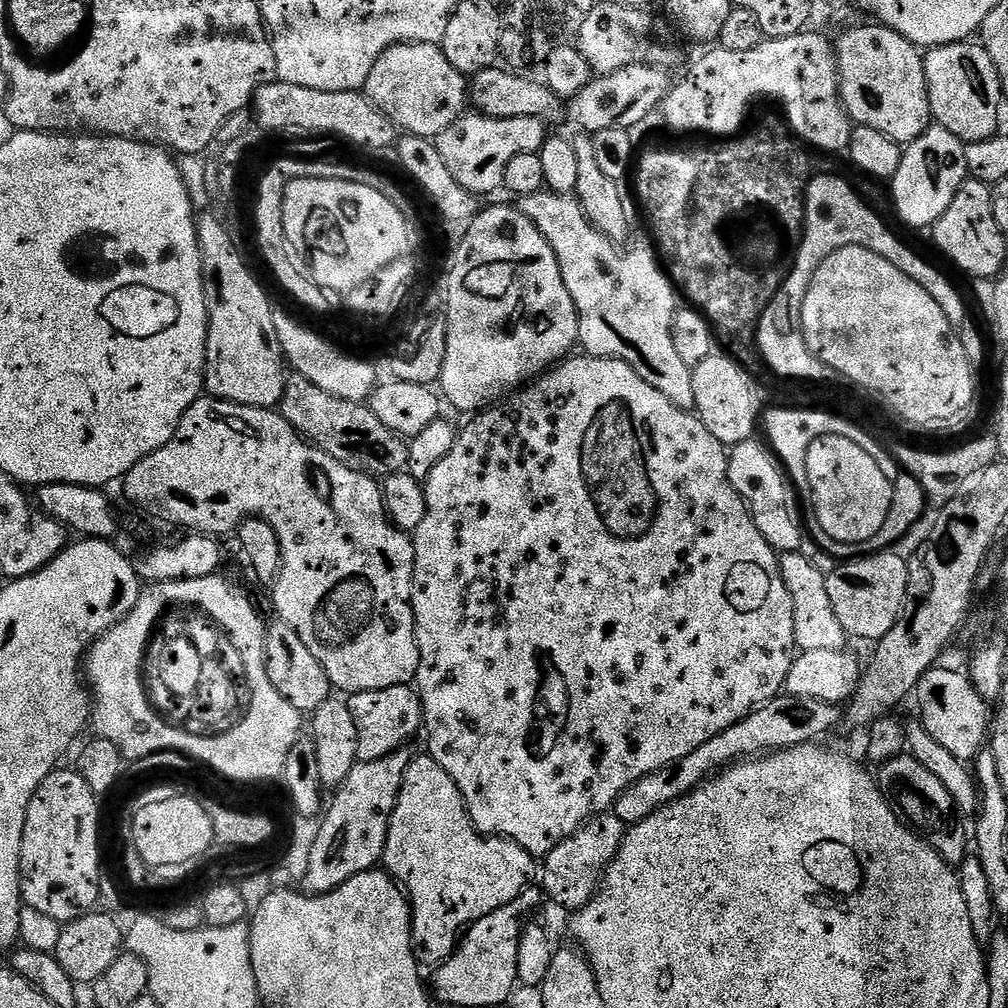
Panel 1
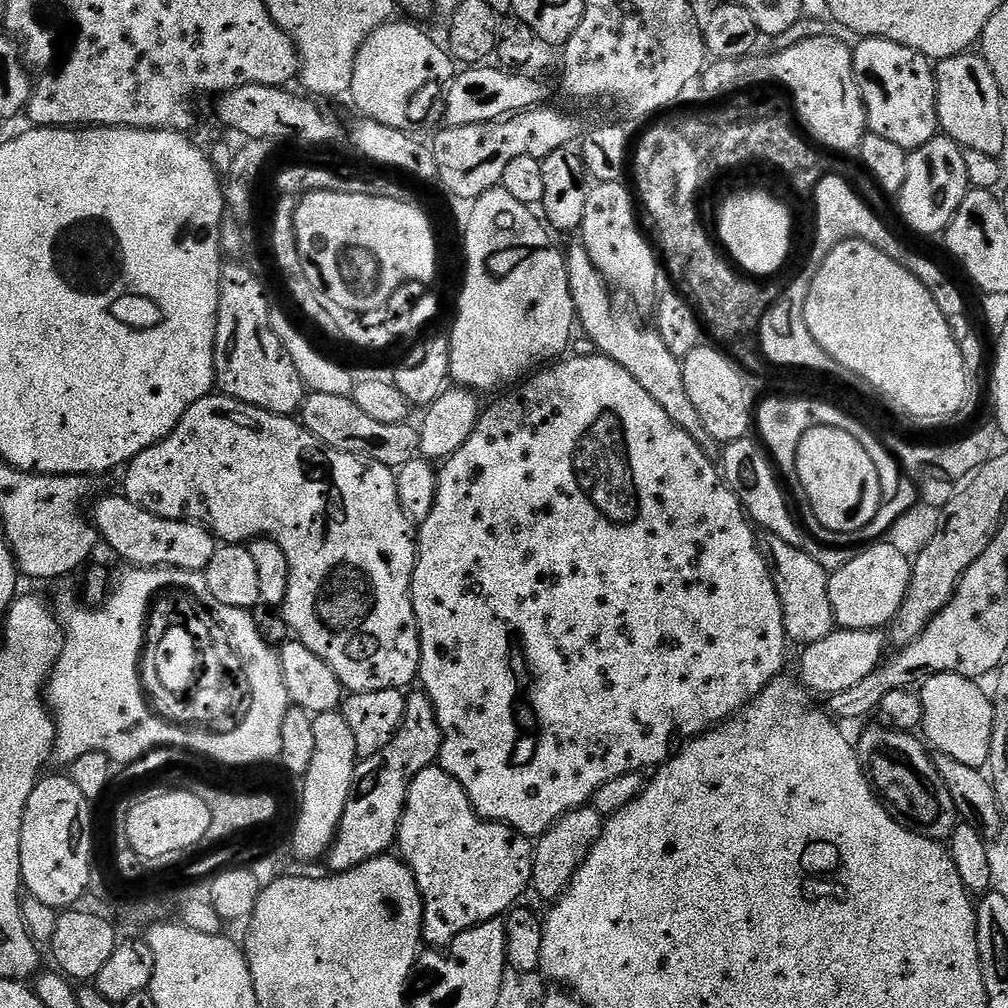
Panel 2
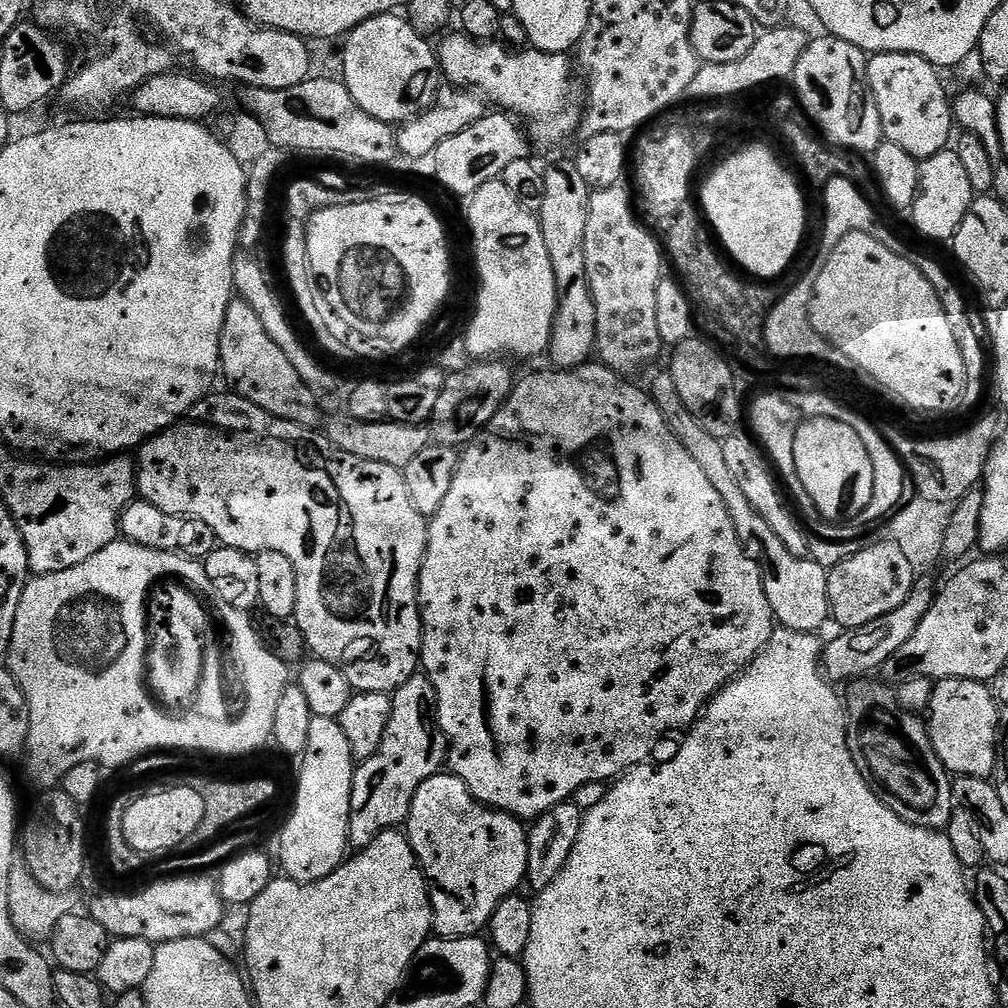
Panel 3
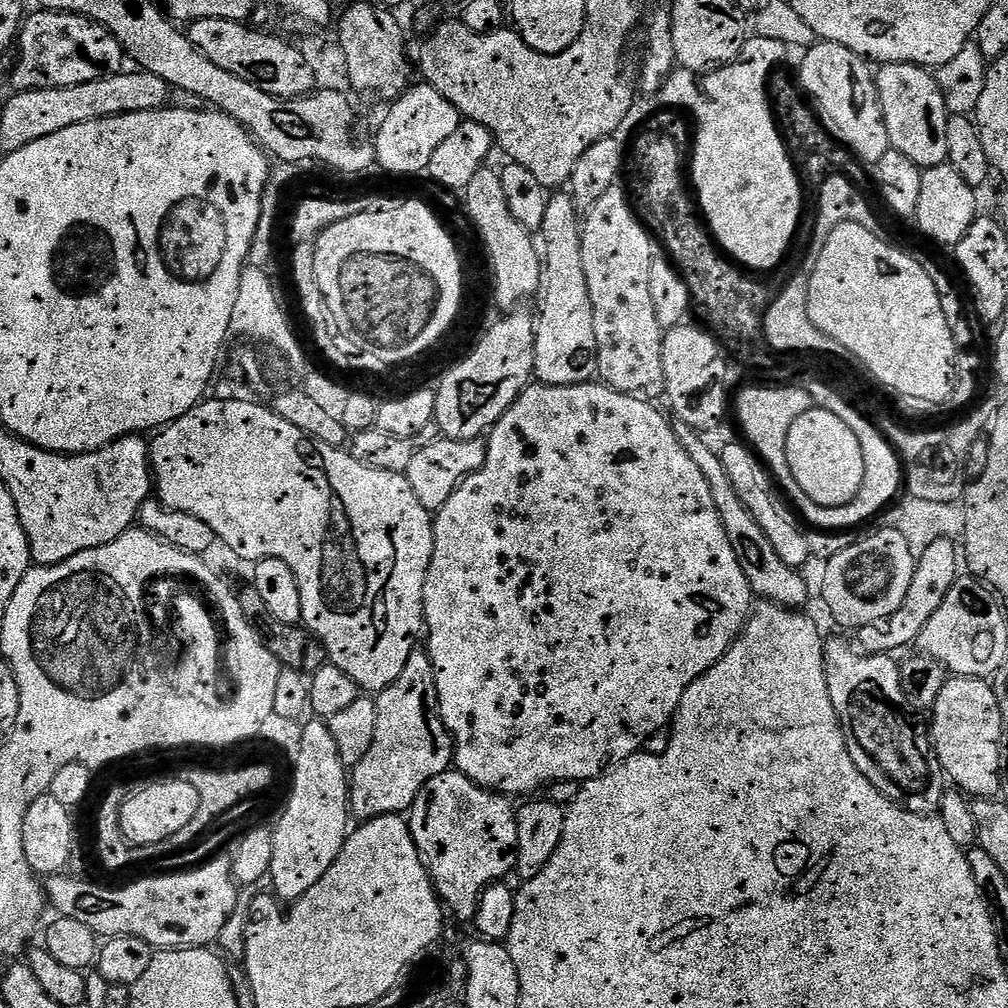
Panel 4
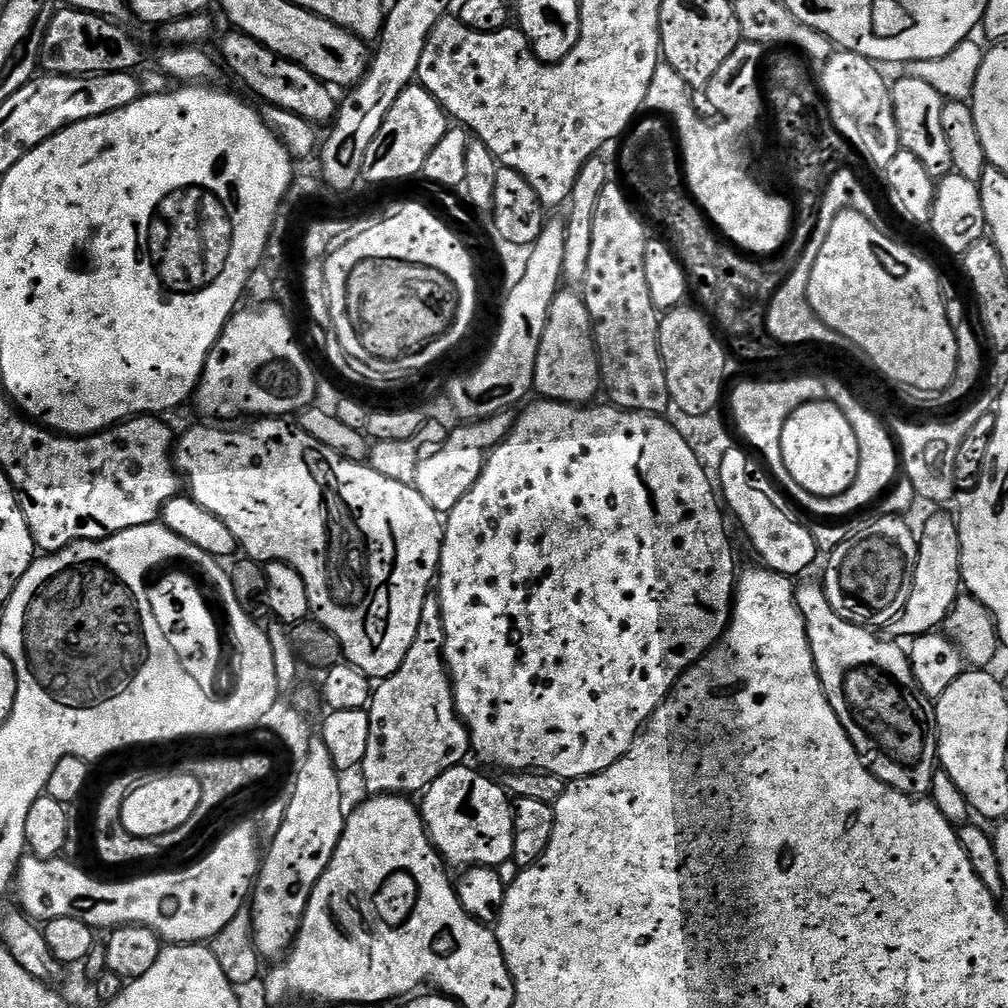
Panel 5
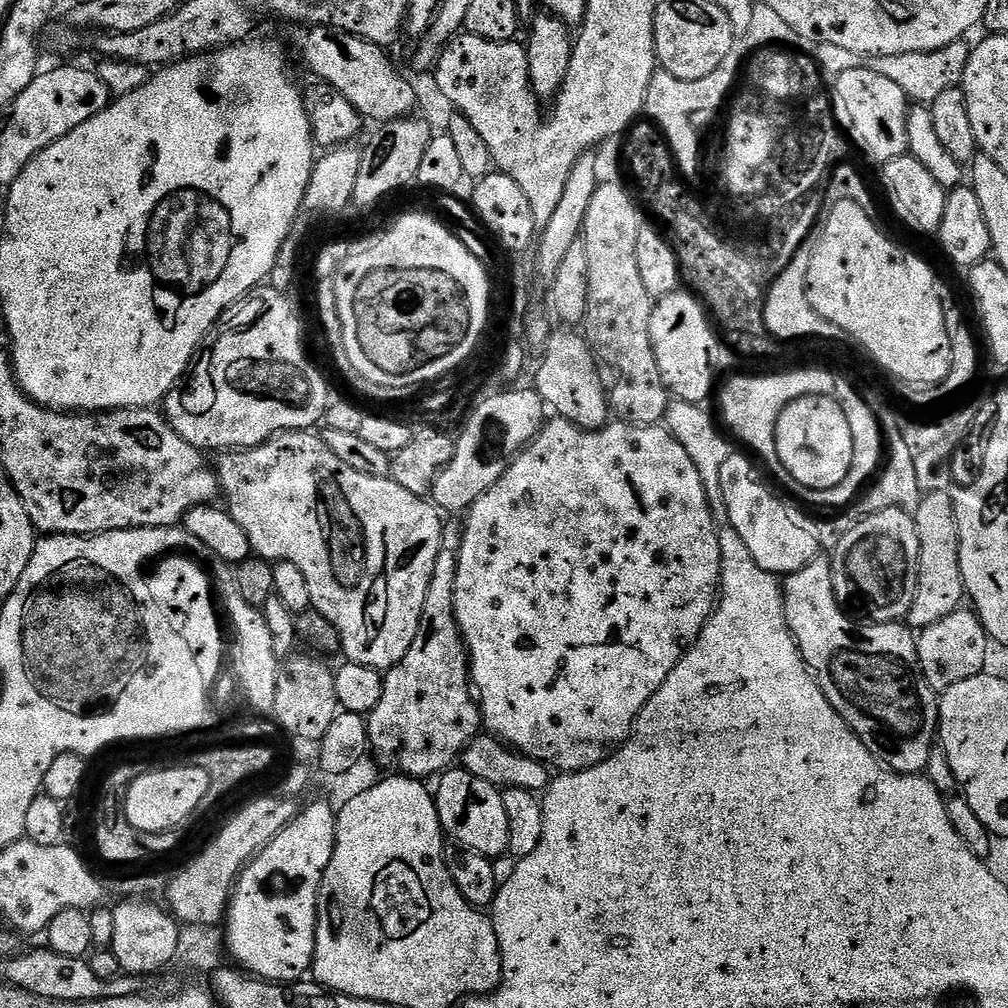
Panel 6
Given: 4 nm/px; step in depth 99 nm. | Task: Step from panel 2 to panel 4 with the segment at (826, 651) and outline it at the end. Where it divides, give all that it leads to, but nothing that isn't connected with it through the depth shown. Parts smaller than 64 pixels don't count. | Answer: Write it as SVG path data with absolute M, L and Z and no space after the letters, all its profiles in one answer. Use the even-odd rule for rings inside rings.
M947 536L938 538L929 548L926 548L924 553L918 556L914 578L910 582L910 590L906 594L902 606L898 606L898 610L894 610L894 614L888 617L887 620L877 625L868 624L865 628L859 629L858 636L860 636L861 644L859 644L859 647L869 656L879 656L881 654L896 654L899 648L904 648L907 644L909 646L915 645L916 640L926 626L926 622L930 622L930 618L934 618L934 614L938 611L938 606L942 606L946 594L950 594L950 586L954 586L954 582L961 575L961 572L962 552L958 547L957 541L949 539Z

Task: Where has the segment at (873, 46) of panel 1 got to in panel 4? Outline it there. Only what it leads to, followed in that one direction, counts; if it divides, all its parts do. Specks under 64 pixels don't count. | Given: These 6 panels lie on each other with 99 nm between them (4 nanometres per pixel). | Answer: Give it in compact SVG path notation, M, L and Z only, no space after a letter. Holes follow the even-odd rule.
M886 64L875 73L876 89L891 151L906 154L920 169L948 163L948 107L935 75L918 64Z

